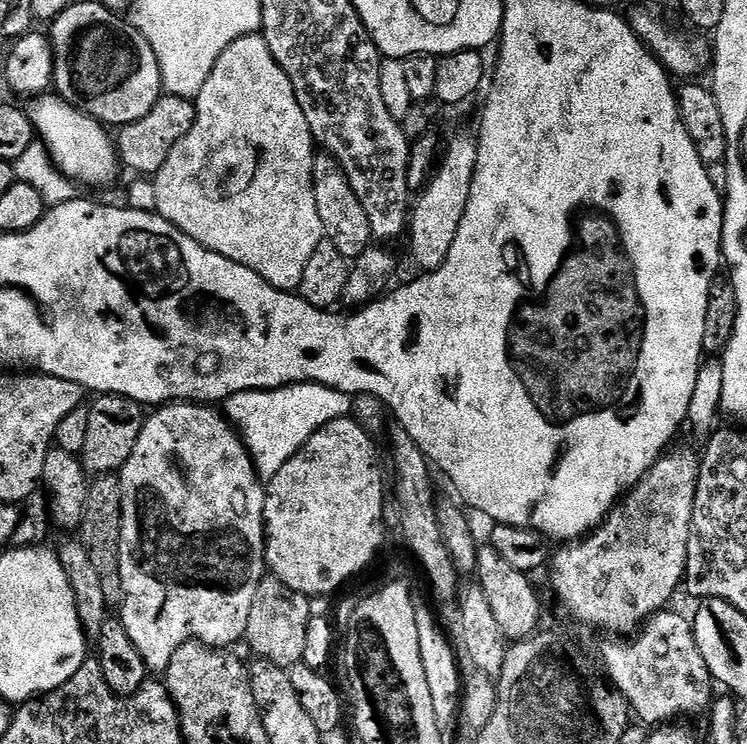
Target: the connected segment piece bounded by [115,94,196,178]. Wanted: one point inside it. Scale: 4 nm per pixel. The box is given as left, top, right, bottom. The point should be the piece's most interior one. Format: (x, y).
(143, 146)

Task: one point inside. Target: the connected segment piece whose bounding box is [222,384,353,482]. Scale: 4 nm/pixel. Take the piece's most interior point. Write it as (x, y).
(273, 425)

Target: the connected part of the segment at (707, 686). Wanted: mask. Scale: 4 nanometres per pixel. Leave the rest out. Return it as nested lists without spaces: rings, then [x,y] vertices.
[[[672,611],[656,612],[644,622],[638,635],[632,639],[607,639],[609,641],[604,643],[600,650],[607,679],[628,700],[633,715],[637,715],[637,719],[646,726],[668,724],[675,721],[672,720],[674,718],[696,714],[703,709],[705,711],[711,705],[714,696],[714,681],[696,644],[694,625],[688,616],[686,618]]]

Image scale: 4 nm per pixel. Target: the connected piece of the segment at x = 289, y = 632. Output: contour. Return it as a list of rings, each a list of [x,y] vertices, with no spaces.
[[[265,575],[254,593],[254,606],[250,606],[250,622],[246,622],[244,640],[252,647],[252,656],[274,662],[291,670],[303,661],[306,654],[306,626],[314,615],[313,601],[298,590],[290,590],[277,576]]]

